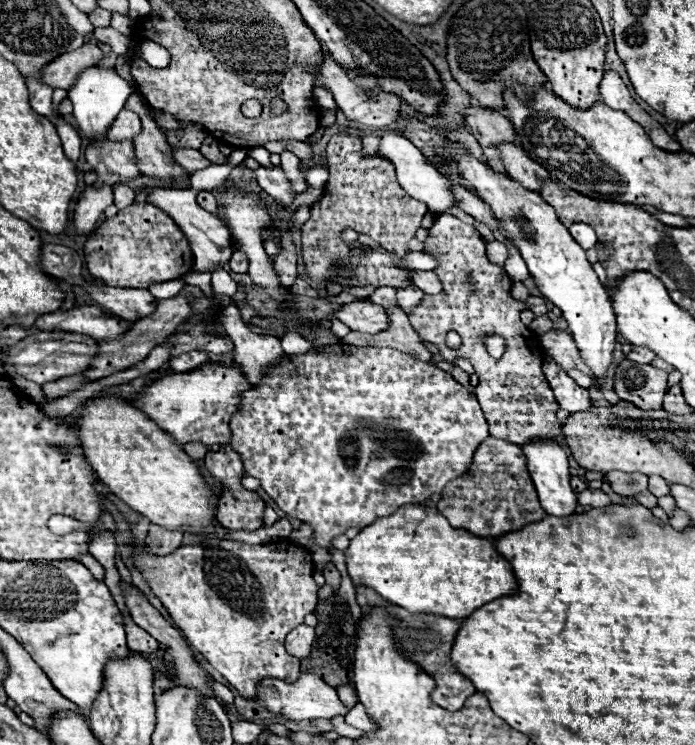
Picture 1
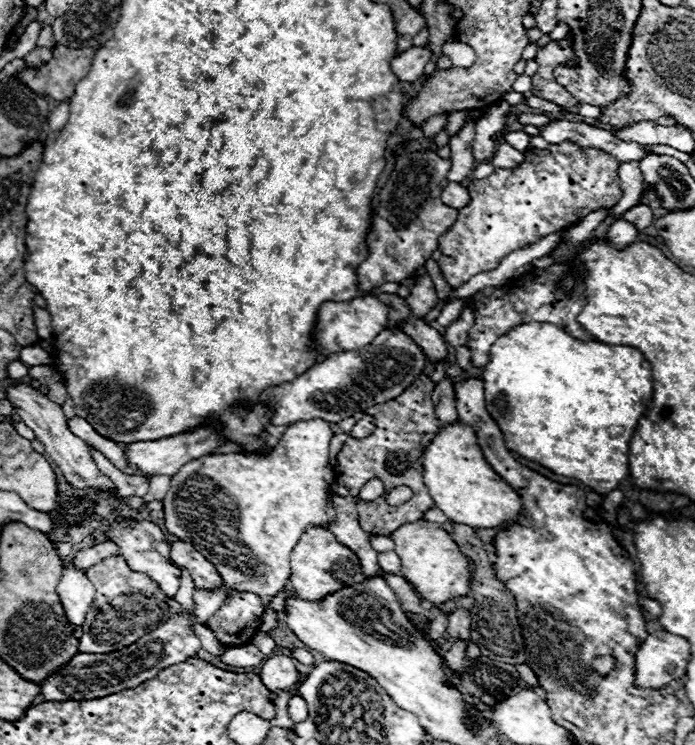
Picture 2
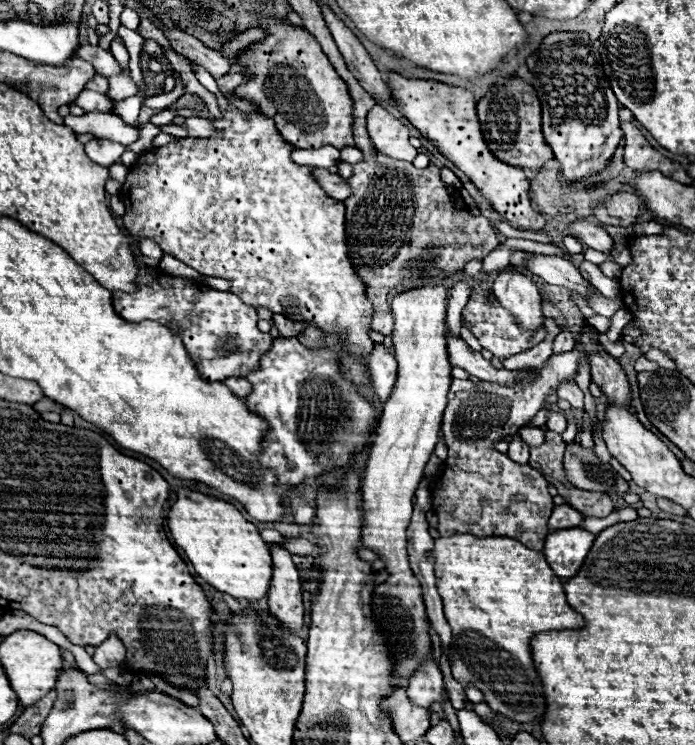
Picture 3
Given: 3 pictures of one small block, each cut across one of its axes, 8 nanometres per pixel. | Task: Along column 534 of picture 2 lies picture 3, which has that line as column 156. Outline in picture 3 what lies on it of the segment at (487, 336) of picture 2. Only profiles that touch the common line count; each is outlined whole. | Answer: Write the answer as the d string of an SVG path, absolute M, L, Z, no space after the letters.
M142 268L138 274L138 286L140 286L140 290L136 292L136 306L132 306L134 304L132 294L112 292L114 310L128 322L154 320L154 322L160 322L160 324L168 326L170 330L174 330L184 340L184 346L186 346L190 358L194 360L198 372L202 374L202 378L206 378L210 382L224 382L230 376L244 376L246 378L250 372L258 370L262 354L272 348L274 338L270 334L258 330L256 308L244 304L238 296L234 296L230 292L212 290L210 286L206 286L202 282L174 278L170 274L164 274L160 268Z

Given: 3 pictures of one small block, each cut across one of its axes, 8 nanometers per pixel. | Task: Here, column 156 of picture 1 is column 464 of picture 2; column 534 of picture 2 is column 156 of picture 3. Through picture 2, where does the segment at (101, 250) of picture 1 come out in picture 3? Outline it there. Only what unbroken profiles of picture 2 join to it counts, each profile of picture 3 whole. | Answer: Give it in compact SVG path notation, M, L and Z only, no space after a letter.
M226 94L224 96L228 100L228 108L222 110L220 108L220 116L214 118L210 116L210 122L212 126L218 130L218 134L214 136L208 136L208 138L180 138L180 140L172 140L170 144L162 146L162 148L156 148L156 150L150 150L150 152L144 152L140 154L140 158L130 166L130 172L128 172L128 178L120 190L120 200L124 202L126 206L126 214L122 216L124 220L124 228L136 238L150 238L154 242L160 244L160 248L164 250L164 254L172 254L174 258L182 260L184 264L192 266L194 270L198 270L200 274L204 276L214 276L214 278L224 278L224 280L230 280L230 292L240 296L246 304L250 306L256 306L256 308L268 308L272 310L274 314L282 314L286 316L288 320L294 320L294 322L308 322L310 326L316 326L316 328L322 328L324 332L330 332L330 334L336 334L346 352L340 360L340 372L346 374L346 378L368 398L368 402L374 404L374 408L380 412L382 406L378 404L378 400L374 400L374 386L372 386L372 378L370 378L370 372L368 372L368 364L366 364L366 356L372 354L374 350L374 342L370 340L370 320L372 320L372 314L374 314L374 308L370 304L370 300L366 298L366 284L358 280L358 274L352 270L352 262L348 258L348 244L346 244L346 230L344 230L344 202L340 200L334 200L330 198L322 188L320 184L316 182L314 178L314 168L312 166L298 166L292 162L292 150L294 146L288 144L274 120L270 120L268 116L264 116L250 100L244 100L236 94Z

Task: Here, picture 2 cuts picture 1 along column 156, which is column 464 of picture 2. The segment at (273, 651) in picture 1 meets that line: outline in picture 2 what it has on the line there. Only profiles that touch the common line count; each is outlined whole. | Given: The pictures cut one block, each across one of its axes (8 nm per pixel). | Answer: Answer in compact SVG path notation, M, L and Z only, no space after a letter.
M426 520L410 522L410 524L394 530L394 534L390 534L390 538L394 540L394 552L402 560L400 576L412 584L412 588L416 590L416 594L422 600L430 602L432 606L440 606L446 600L468 596L470 578L472 578L470 558L466 558L460 552L458 544L452 540L452 536L446 530L442 530L438 524L432 524Z

